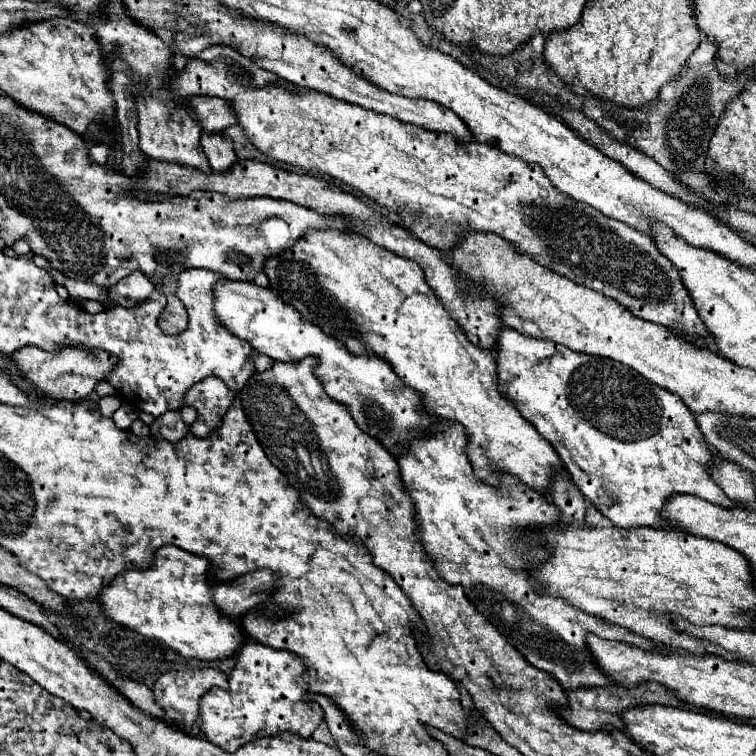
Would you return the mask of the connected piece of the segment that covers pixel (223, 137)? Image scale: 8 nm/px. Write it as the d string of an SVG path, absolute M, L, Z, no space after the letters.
M202 133L200 145L202 145L204 155L210 161L212 171L216 171L216 173L230 169L230 165L234 165L238 161L236 153L232 149L232 141L228 139L226 133Z

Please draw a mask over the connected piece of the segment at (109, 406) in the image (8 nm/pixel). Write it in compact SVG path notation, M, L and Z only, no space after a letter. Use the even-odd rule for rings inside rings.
M102 397L100 403L98 403L100 413L102 413L104 417L112 417L114 411L116 411L120 405L122 405L122 401L120 401L118 397Z

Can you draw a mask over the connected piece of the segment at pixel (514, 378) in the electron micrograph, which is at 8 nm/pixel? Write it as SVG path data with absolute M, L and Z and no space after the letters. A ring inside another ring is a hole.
M508 327L500 331L496 351L500 393L552 443L576 487L612 525L622 529L668 527L668 519L660 513L664 503L676 493L698 495L724 509L740 507L710 477L714 453L704 441L694 413L686 409L678 395L646 381L640 373L614 359L576 353L552 341L530 339Z

